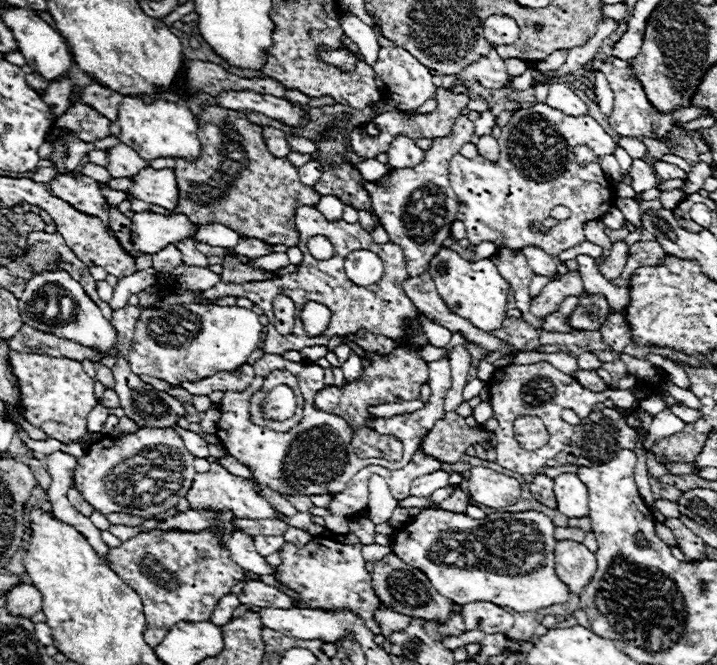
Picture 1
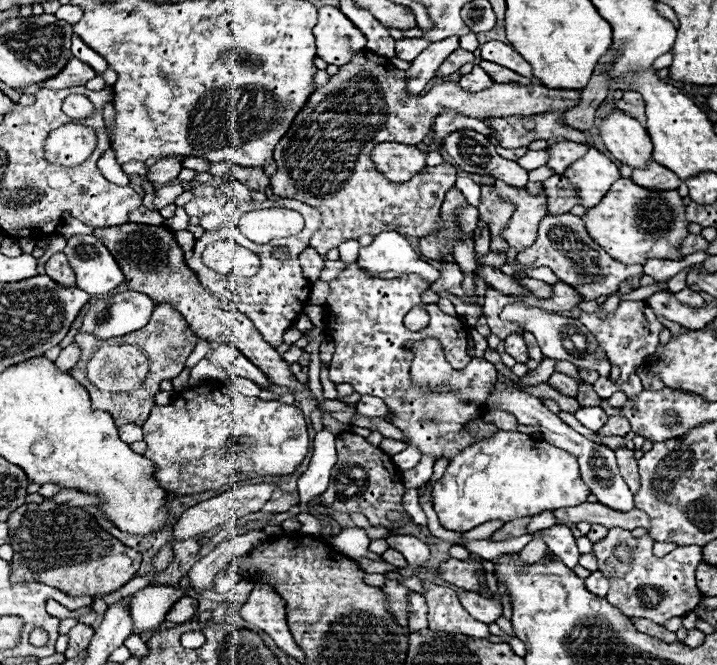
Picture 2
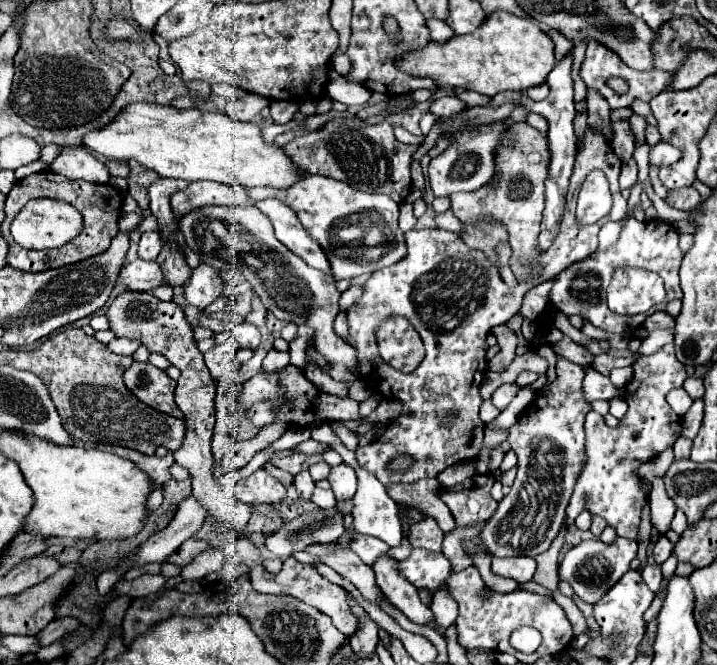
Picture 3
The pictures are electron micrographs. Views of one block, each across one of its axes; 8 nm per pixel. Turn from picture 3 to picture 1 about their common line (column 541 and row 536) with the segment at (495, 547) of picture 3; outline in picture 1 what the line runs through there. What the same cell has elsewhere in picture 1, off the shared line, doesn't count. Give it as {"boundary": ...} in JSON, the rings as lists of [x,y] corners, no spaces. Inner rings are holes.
{"boundary":[[[422,510],[410,522],[412,524],[402,528],[402,536],[396,536],[390,542],[396,556],[412,564],[414,568],[420,568],[420,572],[424,572],[428,580],[432,580],[434,588],[456,604],[482,600],[514,608],[516,612],[532,612],[538,608],[548,608],[552,604],[564,604],[570,598],[570,588],[558,578],[554,568],[556,526],[542,512],[494,512],[484,520],[474,520],[466,514],[454,514],[448,510]]]}

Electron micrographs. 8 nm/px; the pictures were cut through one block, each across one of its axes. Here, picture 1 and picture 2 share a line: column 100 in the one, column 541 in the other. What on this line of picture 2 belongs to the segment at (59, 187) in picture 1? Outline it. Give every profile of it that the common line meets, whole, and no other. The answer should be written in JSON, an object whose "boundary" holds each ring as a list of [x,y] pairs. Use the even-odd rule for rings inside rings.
{"boundary":[[[496,182],[496,188],[504,198],[508,198],[516,204],[516,210],[514,210],[508,226],[502,230],[502,238],[508,242],[510,248],[516,250],[516,254],[520,254],[526,248],[530,248],[530,244],[534,244],[540,220],[548,214],[546,212],[546,194],[542,192],[540,196],[530,196],[528,190],[510,188],[502,182]]]}

